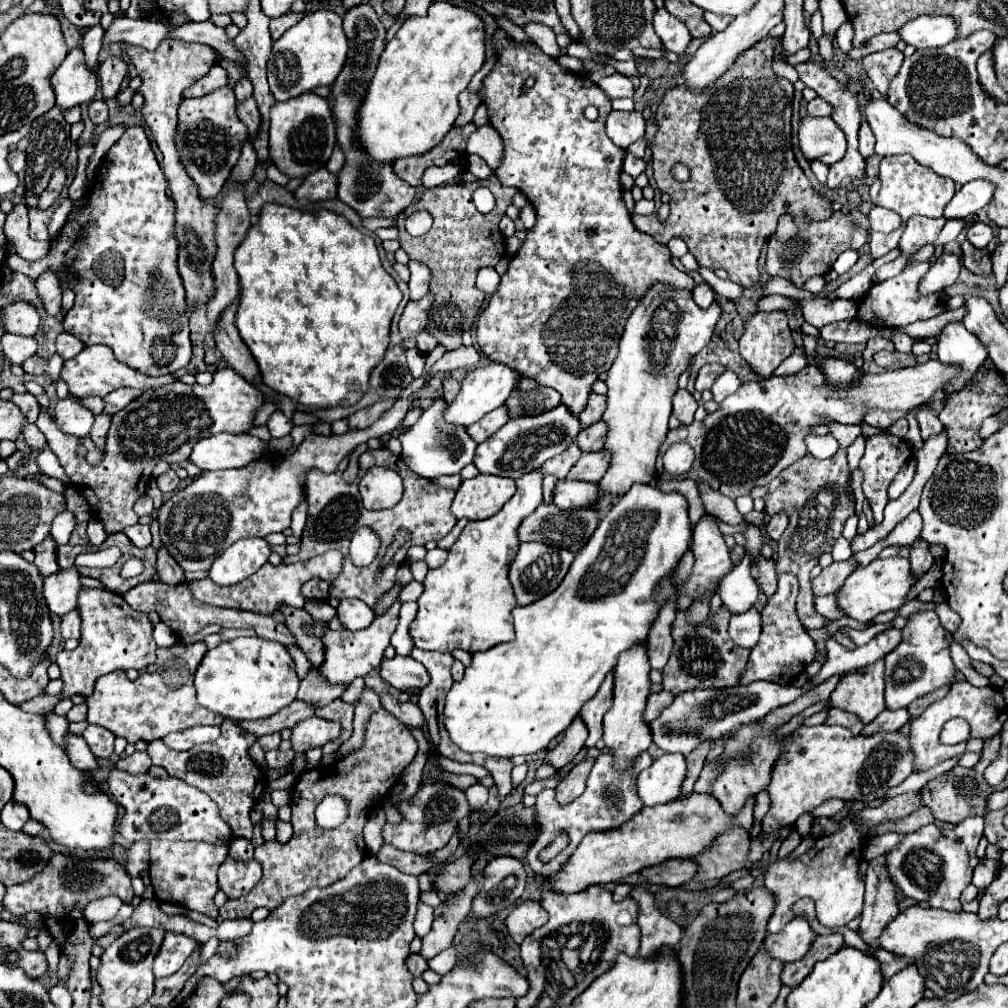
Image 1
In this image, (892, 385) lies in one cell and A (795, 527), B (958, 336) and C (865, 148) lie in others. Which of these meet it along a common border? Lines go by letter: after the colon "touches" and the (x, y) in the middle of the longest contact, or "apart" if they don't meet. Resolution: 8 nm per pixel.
A: touches (779, 473)
B: touches (949, 366)
C: apart

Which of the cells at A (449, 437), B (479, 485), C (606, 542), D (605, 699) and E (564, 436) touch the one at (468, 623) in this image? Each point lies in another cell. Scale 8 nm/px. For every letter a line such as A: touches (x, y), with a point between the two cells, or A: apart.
A: apart
B: touches (499, 509)
C: touches (505, 641)
D: apart
E: touches (528, 472)

